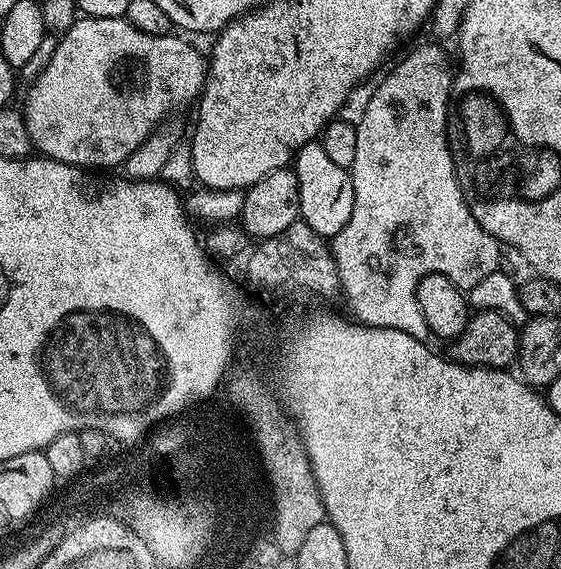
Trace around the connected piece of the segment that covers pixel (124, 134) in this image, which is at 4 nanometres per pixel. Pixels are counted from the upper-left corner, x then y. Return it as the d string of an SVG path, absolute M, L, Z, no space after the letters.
M86 17L76 18L75 24L67 30L56 45L56 52L52 60L46 65L43 72L34 76L31 88L27 91L27 107L25 106L25 118L27 128L31 134L31 141L40 156L56 159L58 163L71 163L74 167L84 169L99 169L95 167L115 167L126 164L127 158L142 145L146 139L155 134L157 128L164 122L166 115L179 111L196 102L202 96L203 88L207 85L207 73L209 70L208 60L191 43L186 43L184 36L179 33L168 33L166 35L150 35L141 33L126 18L114 19L113 17L97 17L89 19Z

